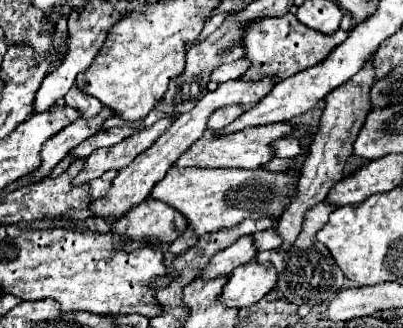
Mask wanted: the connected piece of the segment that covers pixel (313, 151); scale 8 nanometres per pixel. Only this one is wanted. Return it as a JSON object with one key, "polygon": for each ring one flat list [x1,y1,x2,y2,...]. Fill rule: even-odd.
{"polygon":[[370,62,364,64,364,68,352,76,348,82,344,82,342,86,338,86,334,92,330,92,324,100,326,100,326,108,322,112,318,130,314,134,314,144,310,144,310,154,306,156,300,180,298,180,298,192,296,196,290,200,290,204,286,206,284,214,280,216,280,220,276,222,276,232,278,236,282,236,282,244,276,250,286,250,290,244,294,244,294,240,298,238,302,224,304,224,304,216,310,208,314,208,314,204,320,204,328,190,334,186,334,182,338,182,342,178,346,160,352,156,352,144,370,112,370,88,374,84,374,70,370,66]]}

